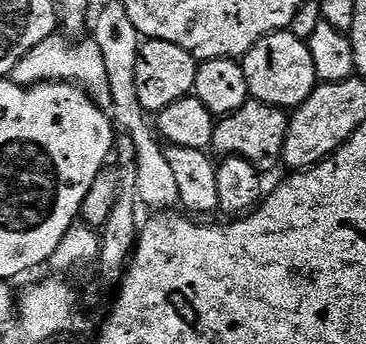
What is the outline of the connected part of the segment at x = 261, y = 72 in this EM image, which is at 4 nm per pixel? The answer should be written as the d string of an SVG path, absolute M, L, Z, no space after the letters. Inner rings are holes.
M292 31L271 33L269 37L264 37L243 58L242 64L248 79L249 94L255 100L285 111L295 111L304 105L318 84L307 40L299 41Z

